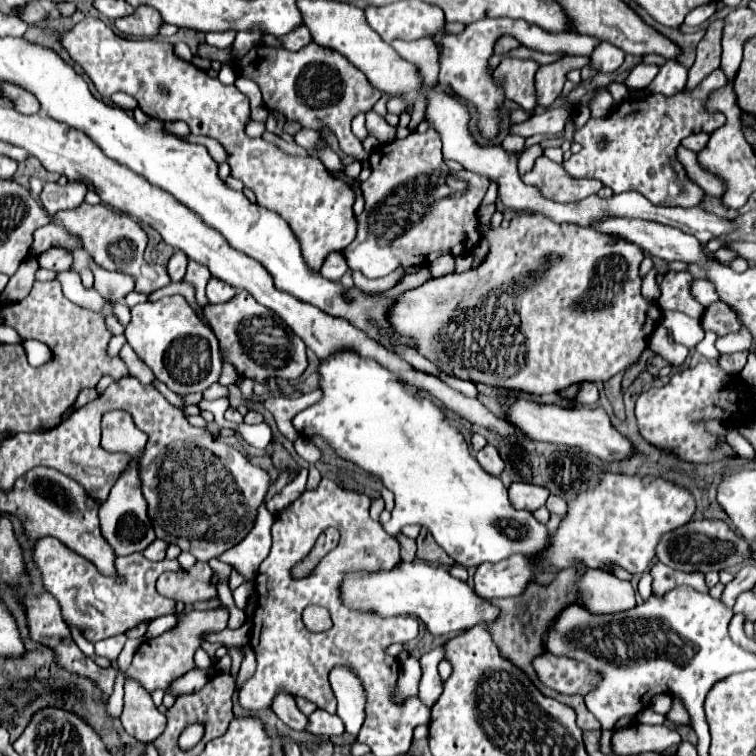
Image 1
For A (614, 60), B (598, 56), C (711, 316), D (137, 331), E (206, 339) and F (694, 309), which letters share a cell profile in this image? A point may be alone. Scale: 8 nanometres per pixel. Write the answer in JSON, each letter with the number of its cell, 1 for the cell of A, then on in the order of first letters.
{"A":1,"B":1,"C":2,"D":3,"E":3,"F":4}

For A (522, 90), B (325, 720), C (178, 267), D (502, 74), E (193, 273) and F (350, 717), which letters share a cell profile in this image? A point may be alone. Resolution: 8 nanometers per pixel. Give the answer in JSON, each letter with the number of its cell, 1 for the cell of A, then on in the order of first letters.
{"A":1,"B":2,"C":3,"D":1,"E":4,"F":5}

